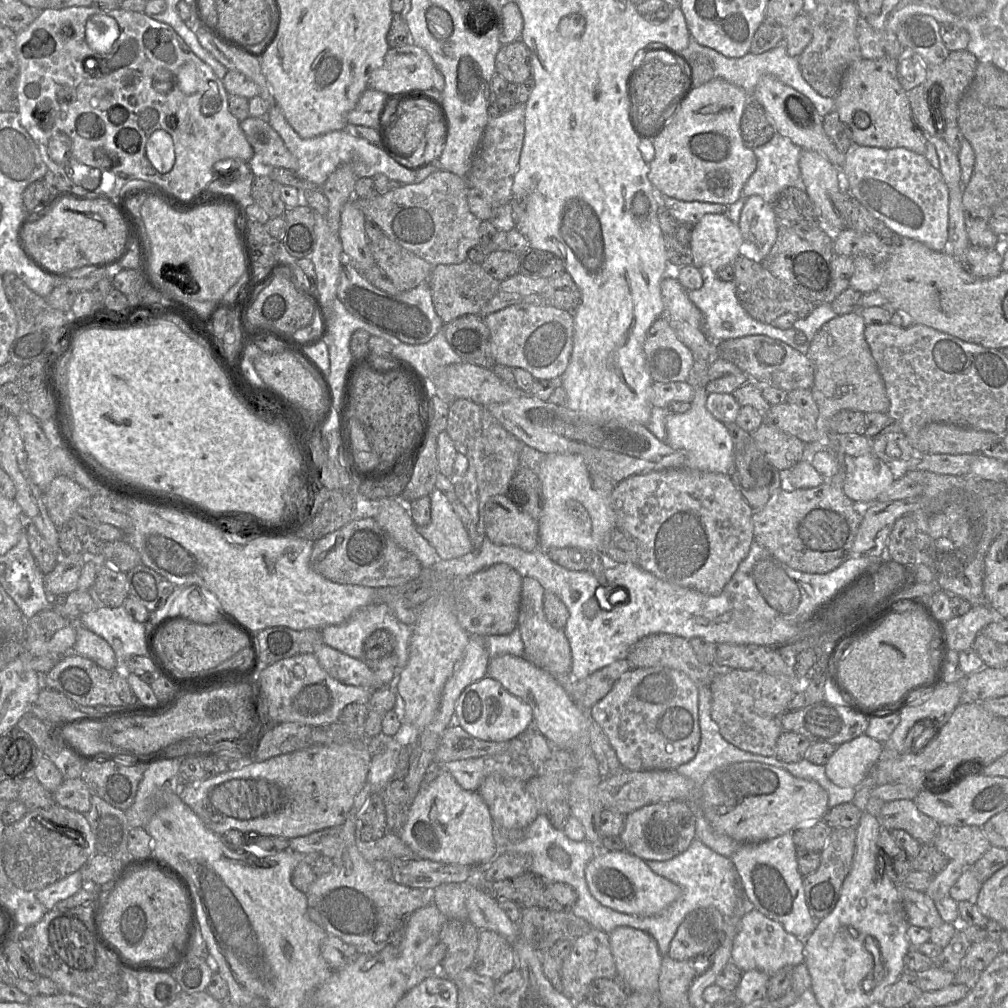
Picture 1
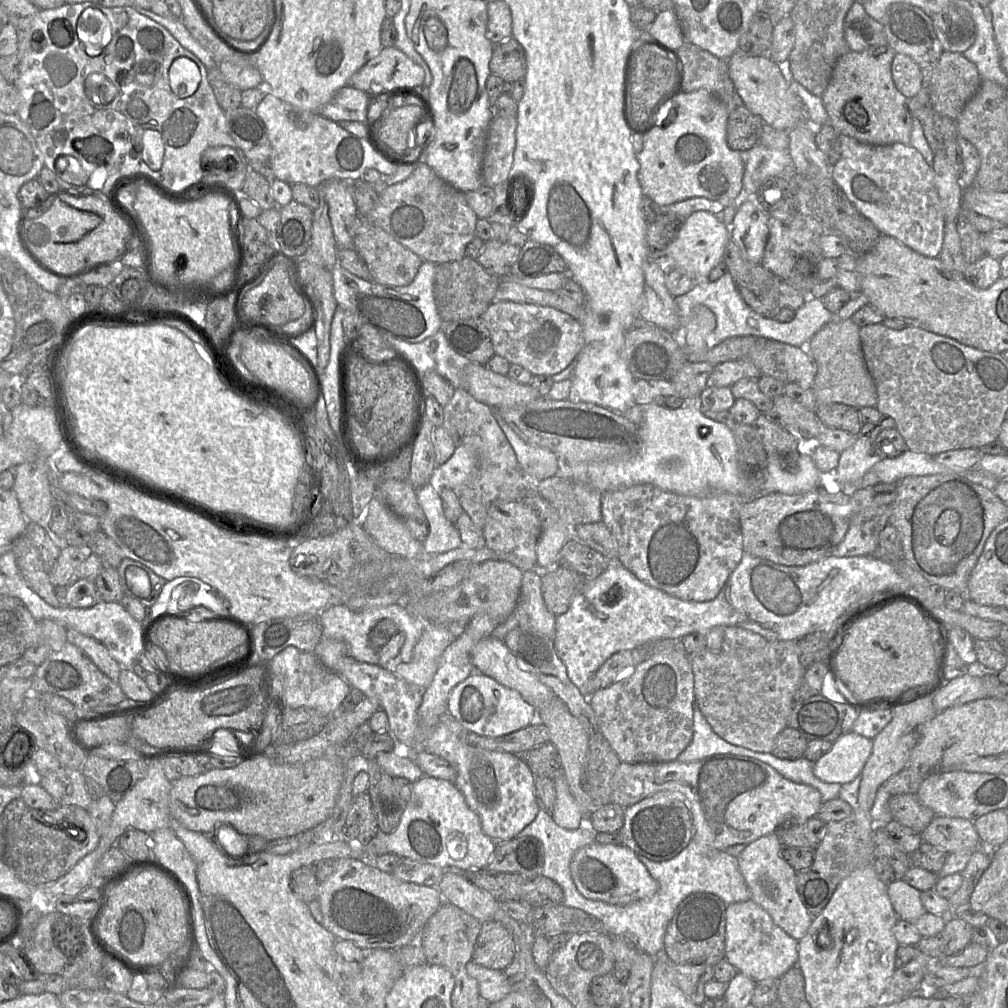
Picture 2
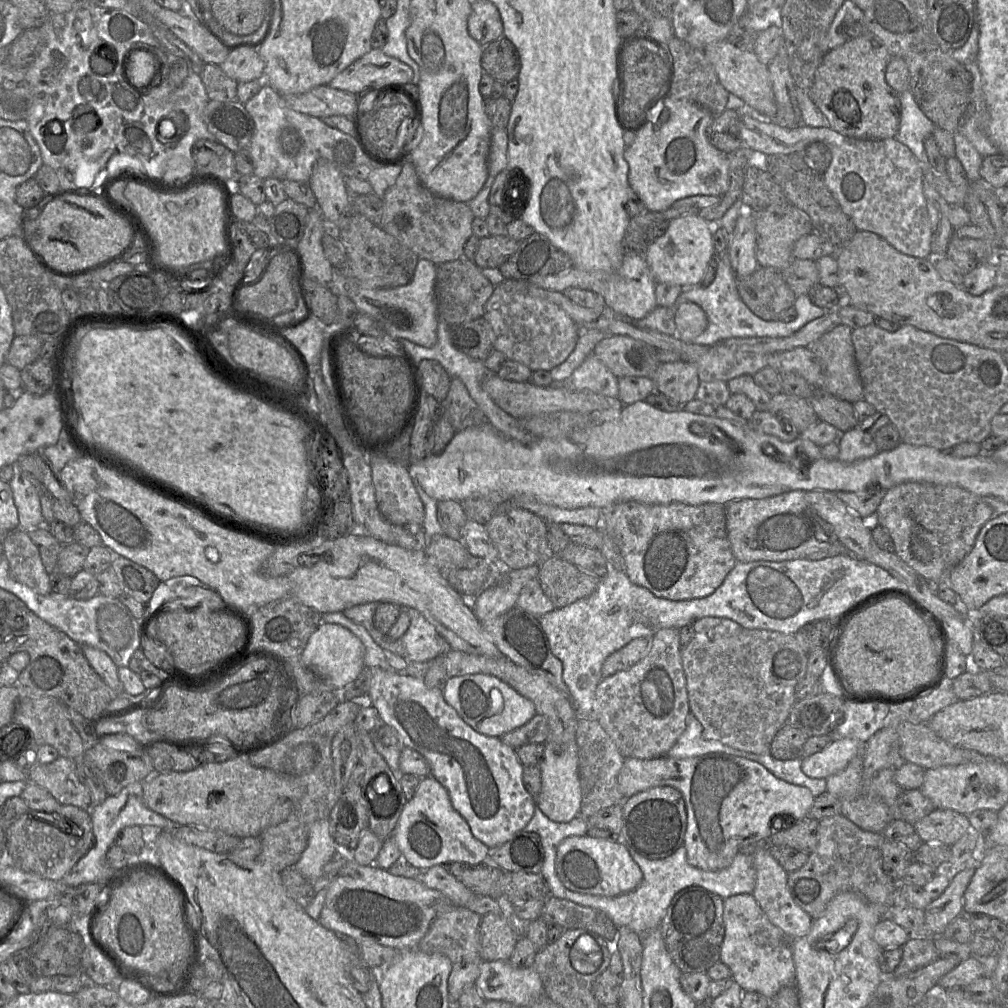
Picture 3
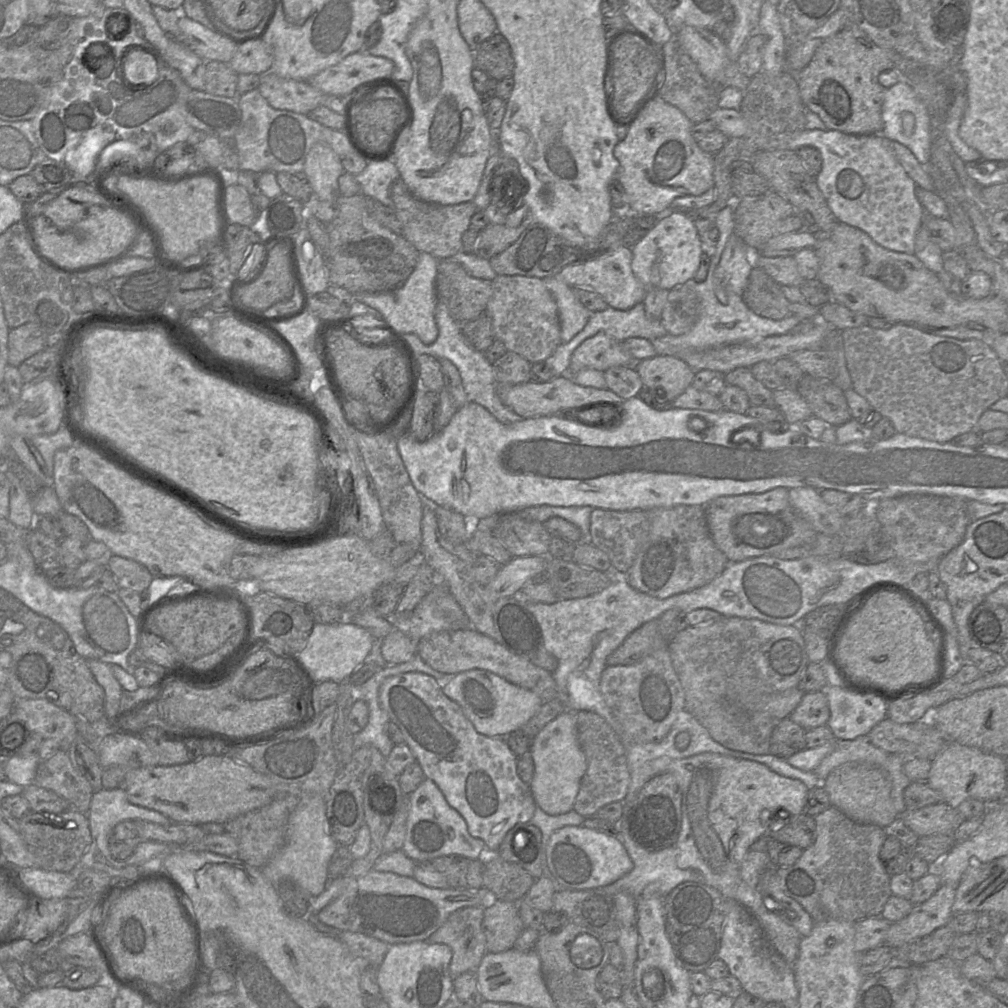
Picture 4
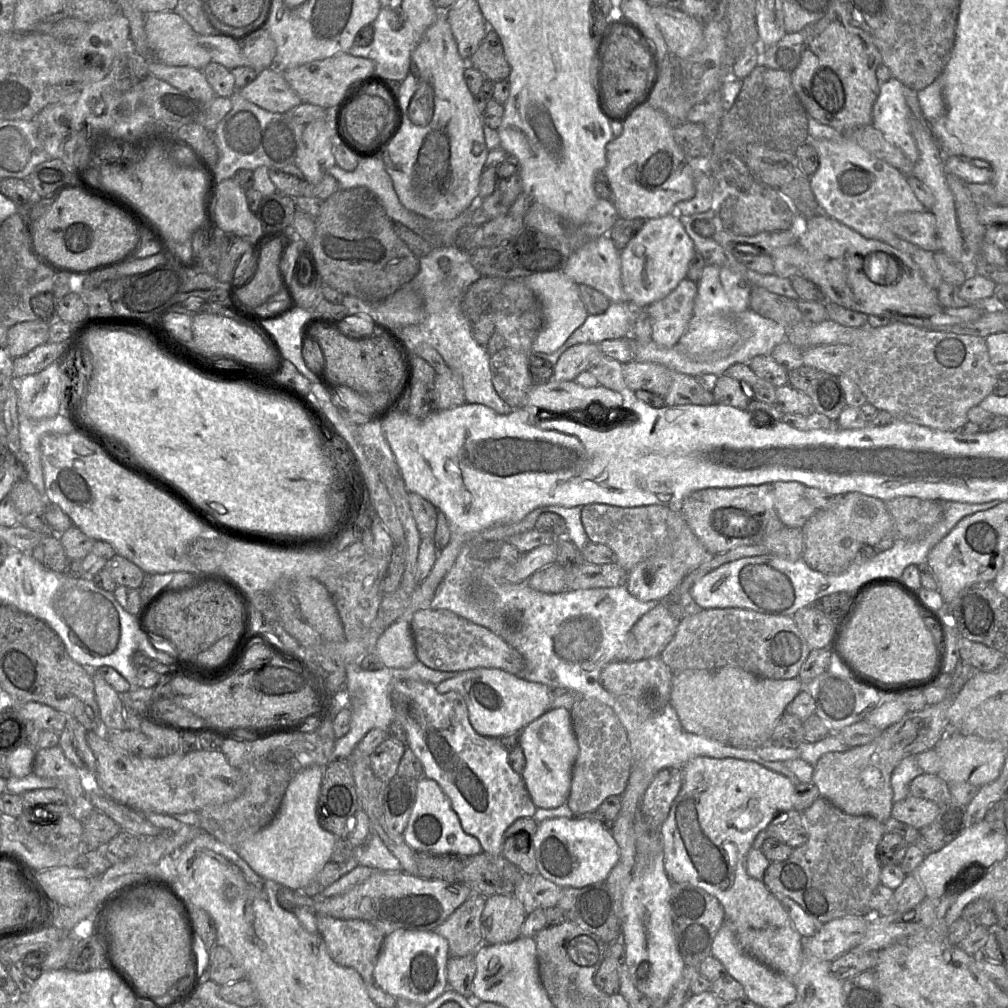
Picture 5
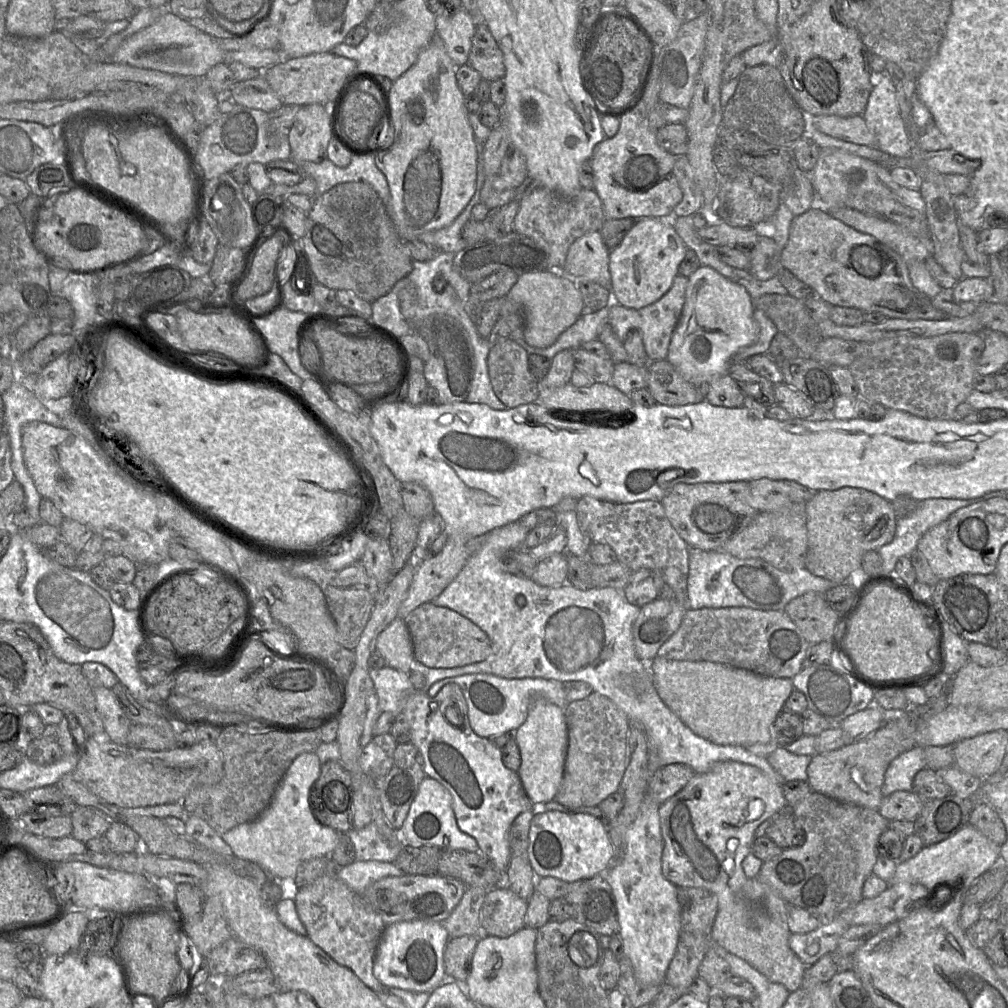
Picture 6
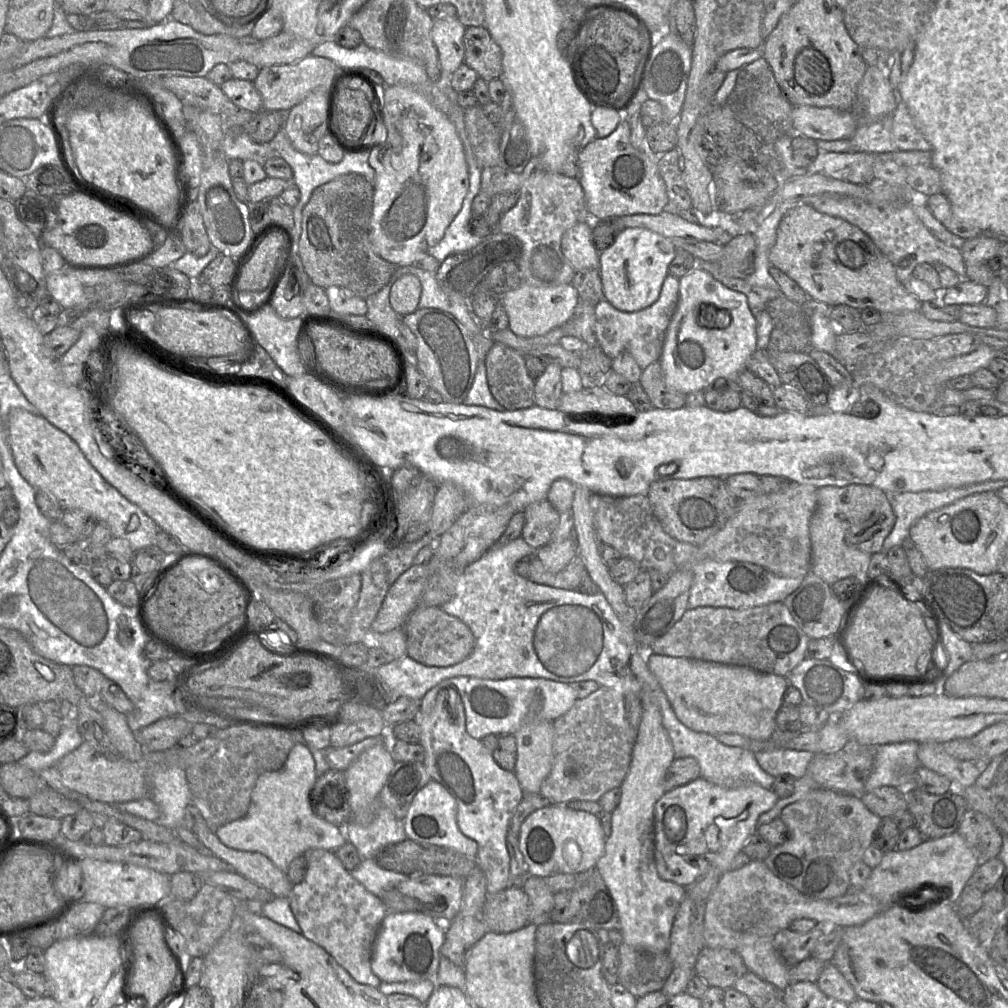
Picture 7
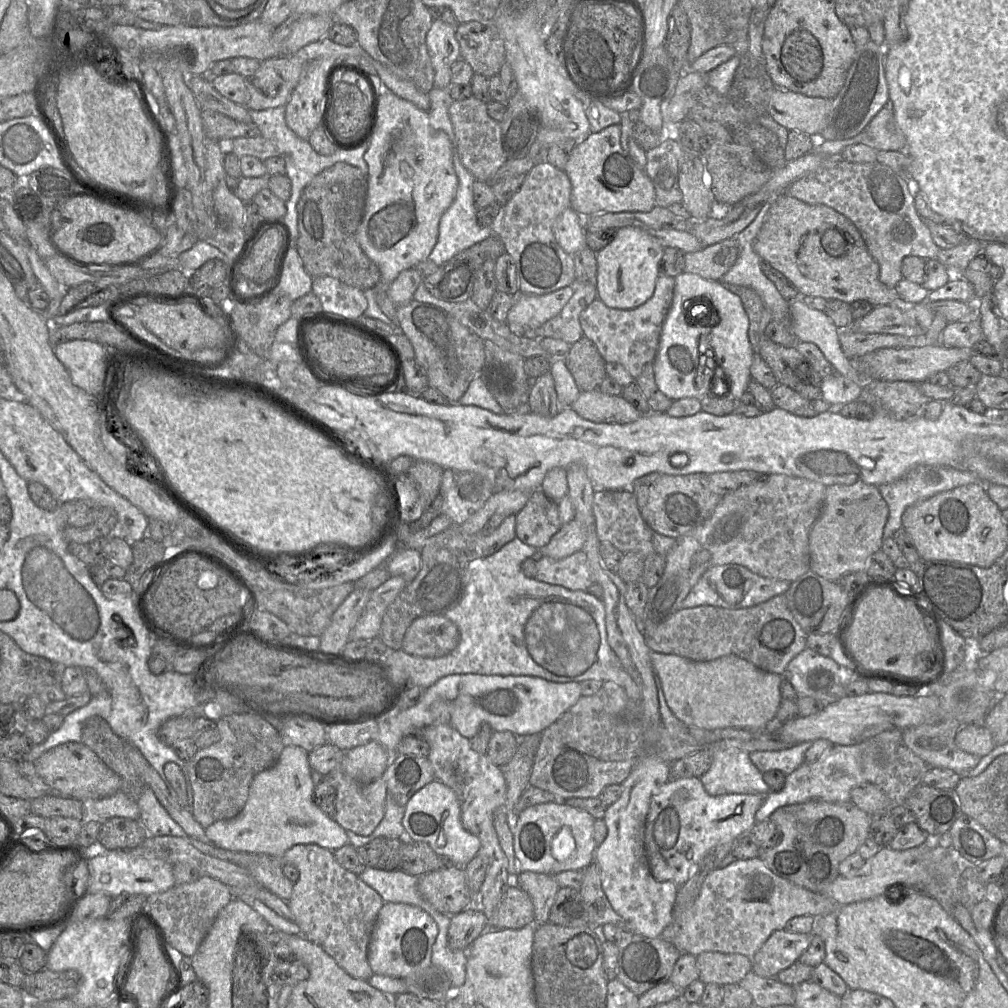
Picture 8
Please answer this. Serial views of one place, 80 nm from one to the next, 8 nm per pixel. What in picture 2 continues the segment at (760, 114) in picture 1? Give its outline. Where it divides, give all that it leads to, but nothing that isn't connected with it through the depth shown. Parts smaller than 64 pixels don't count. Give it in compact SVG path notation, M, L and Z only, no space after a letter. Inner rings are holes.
M745 105L731 110L726 129L728 146L734 151L743 152L758 145L764 124Z

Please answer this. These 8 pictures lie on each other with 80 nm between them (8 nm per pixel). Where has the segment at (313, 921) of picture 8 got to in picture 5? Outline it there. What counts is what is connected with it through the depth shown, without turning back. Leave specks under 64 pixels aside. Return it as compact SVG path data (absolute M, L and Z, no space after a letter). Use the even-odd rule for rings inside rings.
M316 914L317 932L323 938L330 957L339 965L355 969L364 982L373 982L373 969L382 949L385 934L360 919L337 919Z

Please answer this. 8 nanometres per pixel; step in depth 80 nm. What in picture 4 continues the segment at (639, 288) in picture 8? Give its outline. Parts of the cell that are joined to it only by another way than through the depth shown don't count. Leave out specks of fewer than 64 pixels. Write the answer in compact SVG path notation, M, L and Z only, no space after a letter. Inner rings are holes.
M673 213L660 220L631 248L631 268L647 292L652 289L672 290L692 280L697 272L703 249L694 219L684 213Z

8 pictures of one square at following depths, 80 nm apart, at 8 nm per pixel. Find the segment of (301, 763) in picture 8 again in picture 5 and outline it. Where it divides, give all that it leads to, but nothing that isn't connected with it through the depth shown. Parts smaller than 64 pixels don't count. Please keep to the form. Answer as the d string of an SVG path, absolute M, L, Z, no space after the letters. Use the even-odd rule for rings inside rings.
M311 766L299 771L291 779L271 823L235 847L236 853L260 877L292 890L302 890L331 861L337 837L320 825L317 815L323 769Z

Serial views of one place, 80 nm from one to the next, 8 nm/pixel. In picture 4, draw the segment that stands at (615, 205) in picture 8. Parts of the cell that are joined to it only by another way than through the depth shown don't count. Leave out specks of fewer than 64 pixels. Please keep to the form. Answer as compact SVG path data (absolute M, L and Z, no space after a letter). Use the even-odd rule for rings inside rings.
M657 95L629 127L627 136L616 144L614 156L619 168L615 180L622 185L632 211L654 215L670 207L678 197L698 196L714 187L714 155L703 151L696 144L692 136L693 126L683 112Z

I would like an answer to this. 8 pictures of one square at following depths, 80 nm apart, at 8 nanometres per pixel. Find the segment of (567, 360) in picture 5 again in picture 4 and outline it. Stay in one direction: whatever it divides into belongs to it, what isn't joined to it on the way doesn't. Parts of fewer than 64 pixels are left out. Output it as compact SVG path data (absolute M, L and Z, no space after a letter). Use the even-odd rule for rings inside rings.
M598 334L586 339L574 350L568 371L564 375L571 377L583 369L604 372L618 366L635 370L640 362L626 350L623 342Z

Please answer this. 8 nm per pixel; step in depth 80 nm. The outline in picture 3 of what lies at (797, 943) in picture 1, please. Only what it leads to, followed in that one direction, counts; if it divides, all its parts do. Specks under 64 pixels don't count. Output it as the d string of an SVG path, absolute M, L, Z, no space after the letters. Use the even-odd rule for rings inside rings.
M738 894L726 898L723 919L725 934L720 961L730 968L732 978L744 992L757 992L772 999L782 987L796 984L792 941L769 921L753 894Z

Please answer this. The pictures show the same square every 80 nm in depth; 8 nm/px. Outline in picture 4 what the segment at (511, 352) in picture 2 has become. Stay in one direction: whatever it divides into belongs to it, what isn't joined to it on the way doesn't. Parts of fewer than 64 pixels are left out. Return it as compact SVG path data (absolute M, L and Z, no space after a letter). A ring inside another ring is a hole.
M519 275L497 276L492 281L492 296L485 315L492 322L494 340L500 340L507 351L519 354L531 364L545 362L562 344L557 304L543 279Z

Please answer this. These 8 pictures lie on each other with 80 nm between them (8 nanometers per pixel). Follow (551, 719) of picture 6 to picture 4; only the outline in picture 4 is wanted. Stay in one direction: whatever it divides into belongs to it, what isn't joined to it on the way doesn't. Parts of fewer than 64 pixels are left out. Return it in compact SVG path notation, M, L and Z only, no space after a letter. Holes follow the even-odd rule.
M563 711L549 722L532 739L530 755L535 770L529 787L535 804L549 815L565 814L573 810L587 769L586 757L578 740L576 713Z

